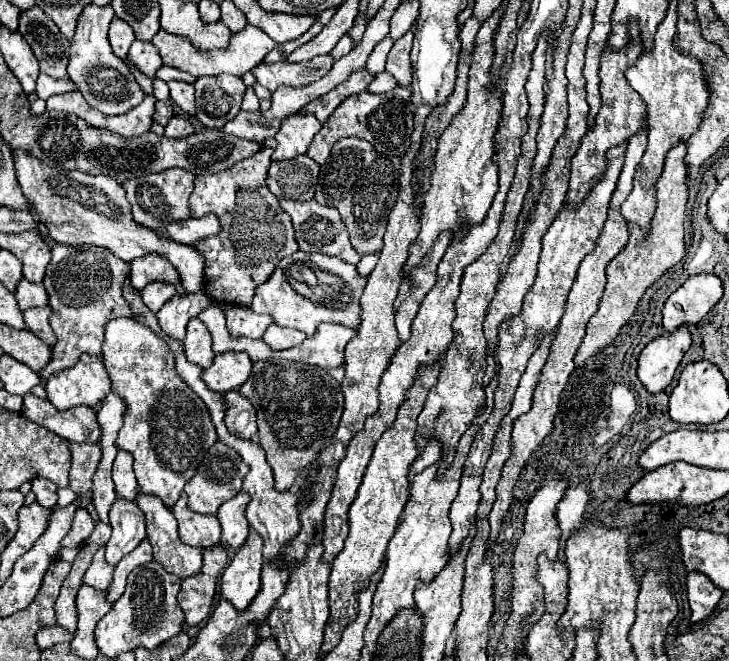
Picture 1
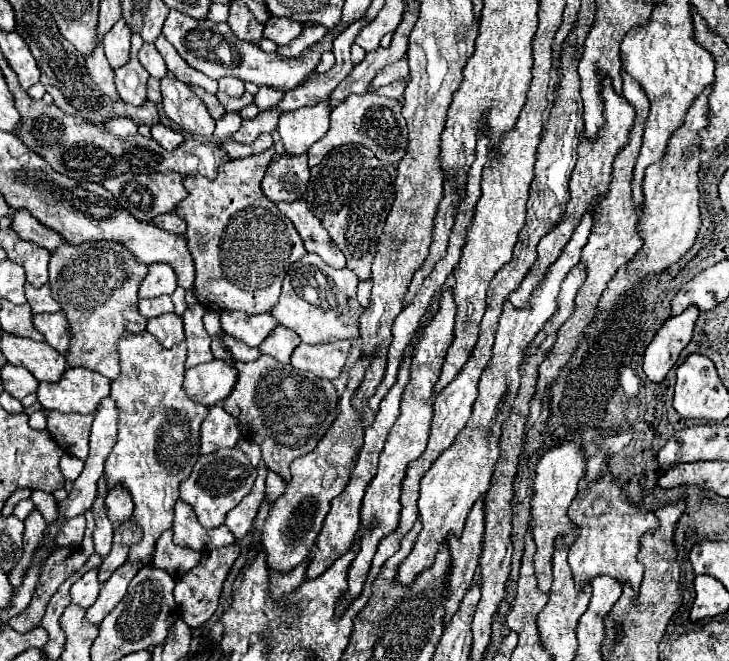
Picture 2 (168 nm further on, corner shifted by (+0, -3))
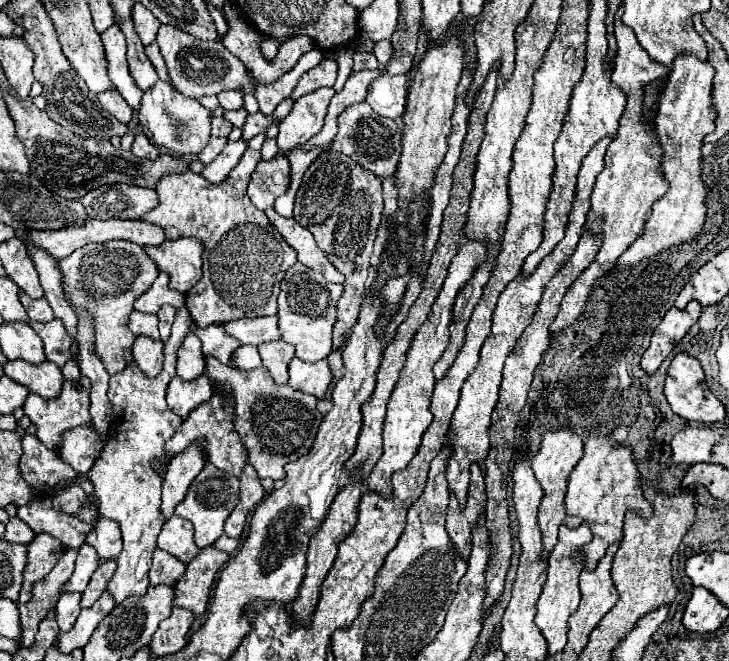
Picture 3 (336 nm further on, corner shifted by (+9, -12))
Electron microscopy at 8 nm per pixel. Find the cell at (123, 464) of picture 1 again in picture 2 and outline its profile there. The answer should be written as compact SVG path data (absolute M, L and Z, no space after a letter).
M114 487L112 491L108 491L104 501L106 501L106 509L108 509L108 519L114 527L118 527L118 523L122 523L122 521L132 519L134 503L130 501L130 493L126 489Z

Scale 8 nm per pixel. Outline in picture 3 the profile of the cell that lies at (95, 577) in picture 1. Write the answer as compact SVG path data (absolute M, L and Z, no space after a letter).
M65 592L61 594L55 610L57 610L57 624L61 632L69 632L81 612L81 592Z

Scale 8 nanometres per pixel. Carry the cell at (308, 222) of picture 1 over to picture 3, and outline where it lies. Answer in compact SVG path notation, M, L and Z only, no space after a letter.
M273 208L267 210L267 218L277 228L277 232L287 240L287 244L297 252L297 258L301 264L309 266L315 272L321 272L329 282L343 284L345 276L341 272L337 272L337 268L319 250L311 232L307 232L303 226L299 226L293 218L285 218L285 216L277 214Z

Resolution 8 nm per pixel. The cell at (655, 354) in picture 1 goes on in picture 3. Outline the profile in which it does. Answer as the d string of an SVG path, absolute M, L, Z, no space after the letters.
M695 300L687 304L685 310L677 310L675 306L665 314L661 324L655 328L651 336L651 346L643 352L641 368L647 374L657 372L661 362L667 358L667 354L677 346L677 342L689 332L689 328L699 320L701 316L701 304Z

